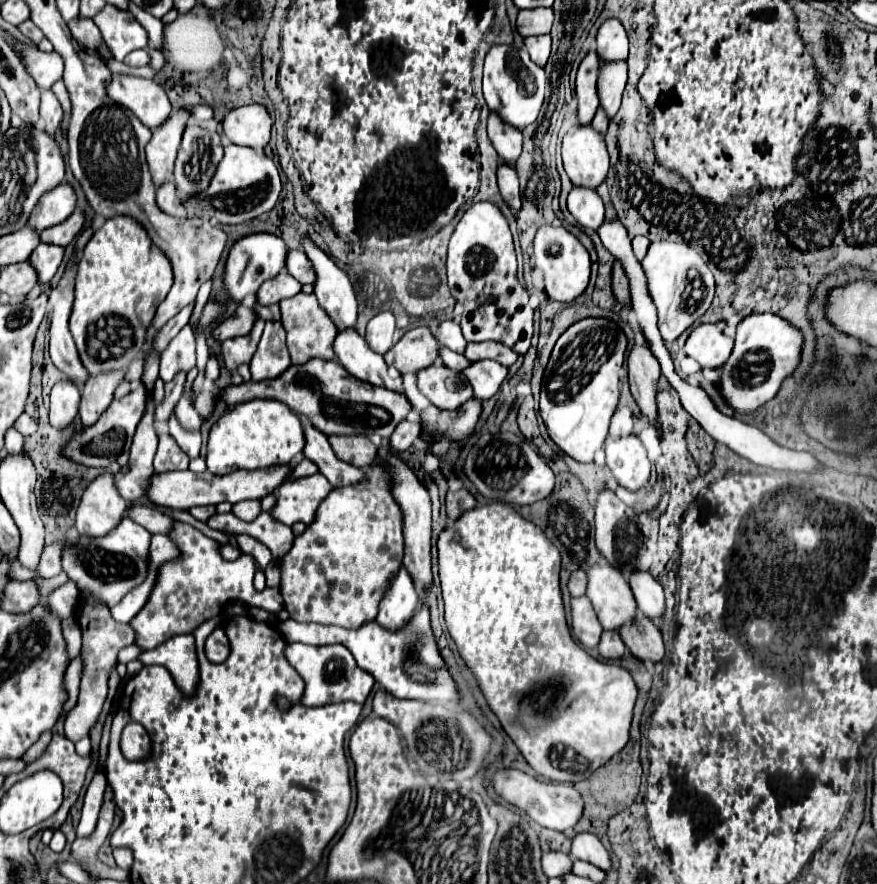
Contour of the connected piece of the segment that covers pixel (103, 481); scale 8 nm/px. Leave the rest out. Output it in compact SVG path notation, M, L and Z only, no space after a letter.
M103 471L93 479L83 491L81 503L77 507L75 529L81 535L103 537L113 531L115 525L125 517L127 501L117 493L113 473Z

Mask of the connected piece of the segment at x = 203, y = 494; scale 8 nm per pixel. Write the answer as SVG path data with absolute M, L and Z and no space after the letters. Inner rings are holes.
M273 467L263 471L235 471L225 477L205 473L193 473L193 471L181 471L181 473L153 473L153 481L149 483L149 491L145 491L145 497L159 507L169 509L191 509L195 505L219 505L223 501L239 503L245 499L263 499L271 495L289 475L291 467Z

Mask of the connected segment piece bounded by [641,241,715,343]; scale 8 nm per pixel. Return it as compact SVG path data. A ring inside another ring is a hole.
M659 241L659 243L651 243L649 251L647 251L647 257L641 261L643 269L645 269L645 275L649 279L649 293L651 293L651 299L655 301L657 305L657 313L659 313L659 331L661 331L661 337L671 343L675 341L687 327L691 327L691 323L701 315L705 313L705 309L711 305L711 297L713 297L713 289L715 289L715 281L713 281L713 273L709 271L707 263L701 259L701 255L685 245L685 243L671 243L671 241ZM695 269L701 273L703 281L705 281L705 305L701 305L695 313L689 313L683 305L683 291L687 287L687 273Z

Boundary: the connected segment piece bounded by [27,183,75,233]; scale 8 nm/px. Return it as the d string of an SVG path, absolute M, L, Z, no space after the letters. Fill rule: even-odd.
M61 183L41 197L41 201L37 203L27 221L27 227L41 233L43 229L49 229L65 221L73 213L73 209L75 209L75 191L67 183Z

